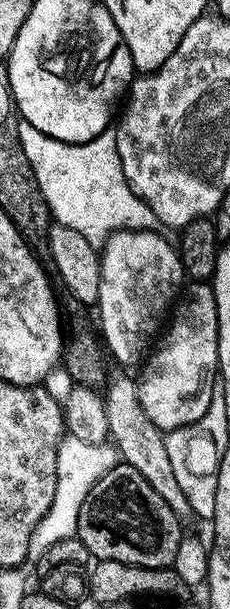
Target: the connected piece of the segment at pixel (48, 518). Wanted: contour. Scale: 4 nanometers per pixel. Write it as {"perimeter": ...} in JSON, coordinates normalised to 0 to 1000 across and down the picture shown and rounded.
{"perimeter":[[[291,713],[261,726],[252,737],[252,777],[243,778],[243,808],[217,836],[165,856],[148,875],[122,890],[122,918],[170,920],[200,901],[261,887],[313,885],[330,880],[339,842],[391,810],[391,803],[461,775],[517,759],[517,742],[500,732],[457,727],[417,732],[400,727],[348,724],[309,713]]]}

